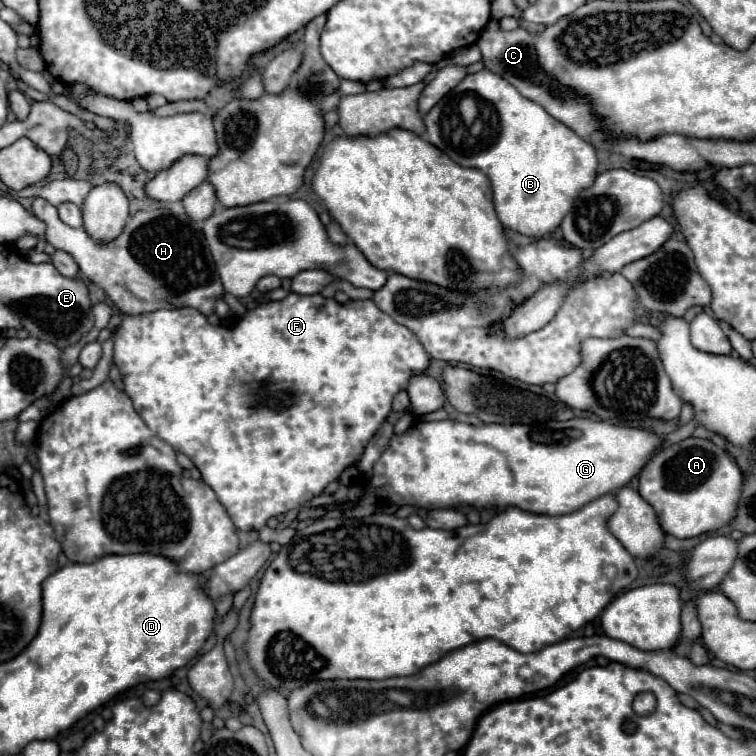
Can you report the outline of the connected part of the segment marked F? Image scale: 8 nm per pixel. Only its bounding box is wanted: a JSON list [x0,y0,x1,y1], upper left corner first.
[115,292,429,530]

